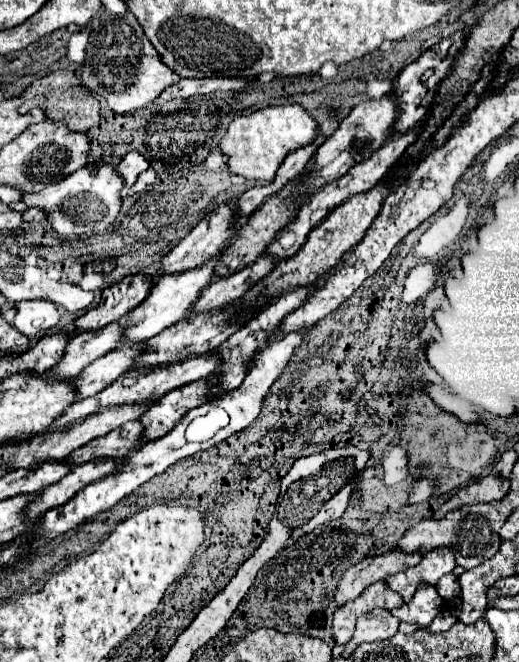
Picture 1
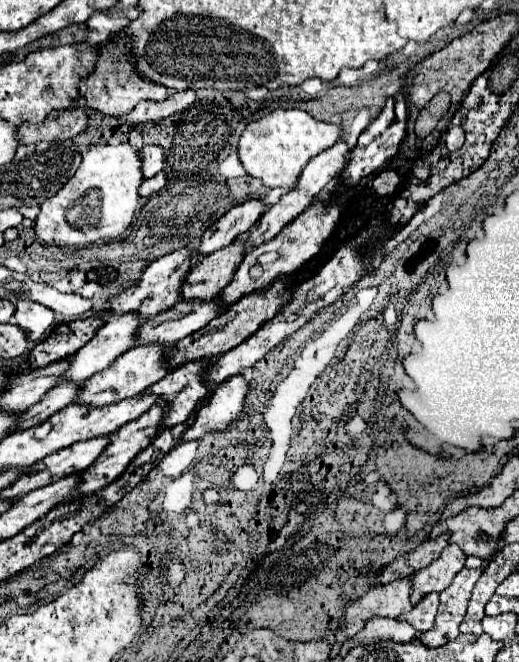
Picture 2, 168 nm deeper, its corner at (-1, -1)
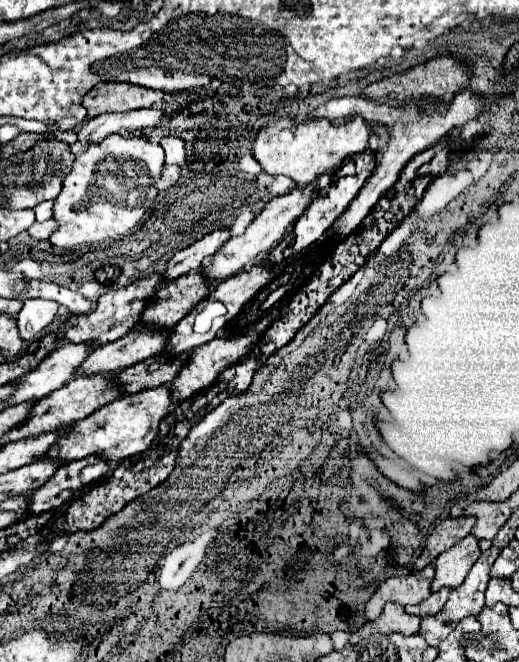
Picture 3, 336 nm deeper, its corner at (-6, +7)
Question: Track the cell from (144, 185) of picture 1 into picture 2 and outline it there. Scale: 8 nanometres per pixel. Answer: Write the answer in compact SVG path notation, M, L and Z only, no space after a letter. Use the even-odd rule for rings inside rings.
M160 172L152 178L144 179L139 187L139 195L141 197L150 197L152 194L161 190L167 181L165 172Z

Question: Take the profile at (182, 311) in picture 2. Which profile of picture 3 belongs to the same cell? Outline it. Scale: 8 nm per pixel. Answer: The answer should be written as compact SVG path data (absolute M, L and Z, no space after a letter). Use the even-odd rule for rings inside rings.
M135 328L127 332L127 336L99 346L83 360L79 366L79 376L91 374L109 374L133 364L139 364L155 354L159 354L165 346L169 330L149 330L149 328Z

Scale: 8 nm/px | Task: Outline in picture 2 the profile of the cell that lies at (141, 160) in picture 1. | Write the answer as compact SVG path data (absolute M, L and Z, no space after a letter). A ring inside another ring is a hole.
M144 146L140 150L142 156L142 176L150 178L158 174L164 166L164 150L160 146Z

